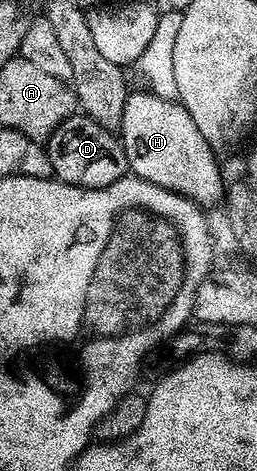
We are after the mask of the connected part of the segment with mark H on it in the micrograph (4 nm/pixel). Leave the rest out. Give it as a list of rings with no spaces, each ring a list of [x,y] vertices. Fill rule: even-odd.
[[[148,91],[130,92],[126,106],[123,107],[119,140],[125,148],[132,176],[142,177],[144,181],[180,193],[202,207],[210,207],[216,201],[218,204],[224,198],[227,185],[221,182],[221,169],[217,166],[218,154],[203,139],[203,135],[199,135],[195,119],[191,119],[180,101],[156,97]]]

